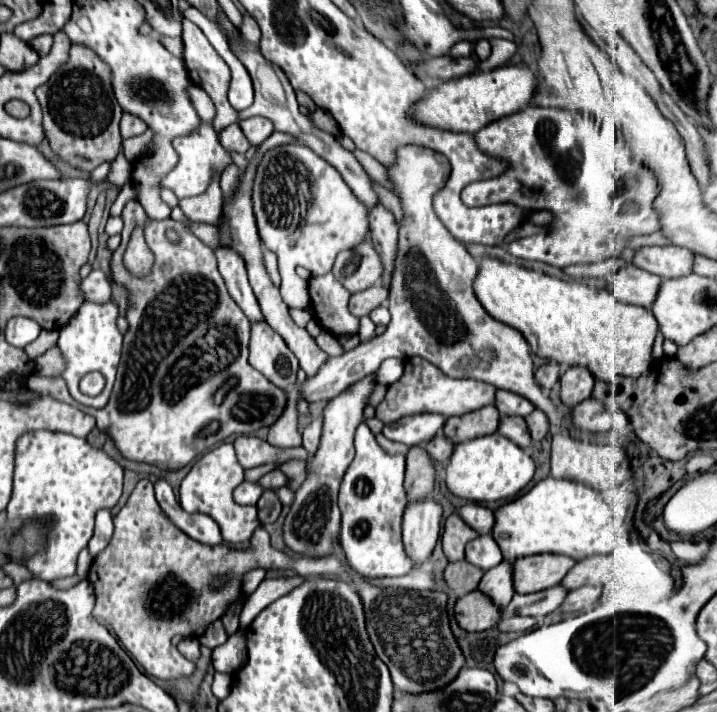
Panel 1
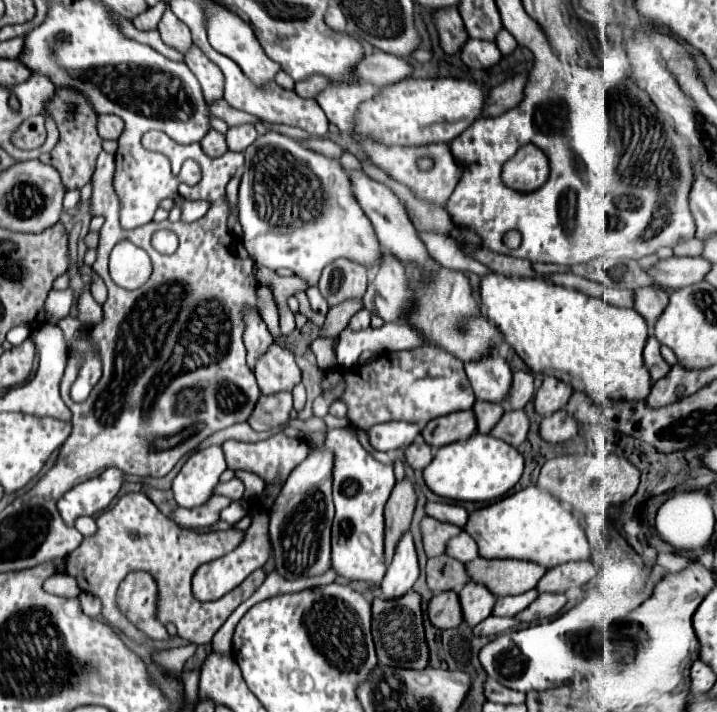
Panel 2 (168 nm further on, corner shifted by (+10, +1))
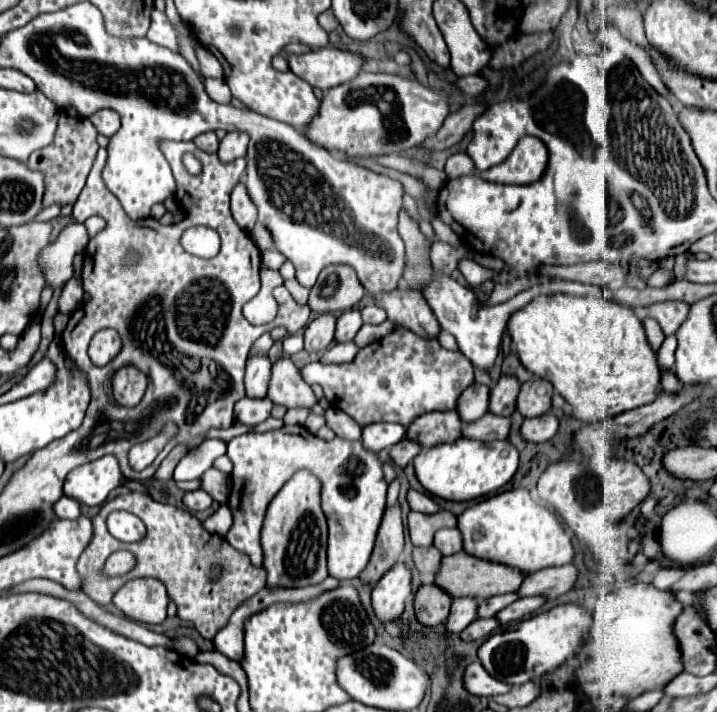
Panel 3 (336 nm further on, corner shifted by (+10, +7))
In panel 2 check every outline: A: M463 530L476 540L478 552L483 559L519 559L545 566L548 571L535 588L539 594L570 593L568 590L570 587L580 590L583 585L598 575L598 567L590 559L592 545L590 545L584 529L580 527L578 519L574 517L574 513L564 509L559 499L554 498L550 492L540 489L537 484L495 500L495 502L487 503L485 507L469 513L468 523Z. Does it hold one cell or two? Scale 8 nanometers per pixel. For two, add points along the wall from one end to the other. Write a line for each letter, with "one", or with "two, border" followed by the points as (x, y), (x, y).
A: two, border (589, 559), (570, 560), (548, 569)

